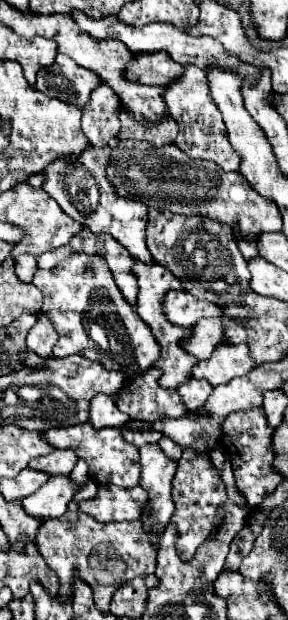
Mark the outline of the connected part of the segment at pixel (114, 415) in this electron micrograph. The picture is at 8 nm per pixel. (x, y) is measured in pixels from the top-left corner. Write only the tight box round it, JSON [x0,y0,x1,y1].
[89,393,129,429]

